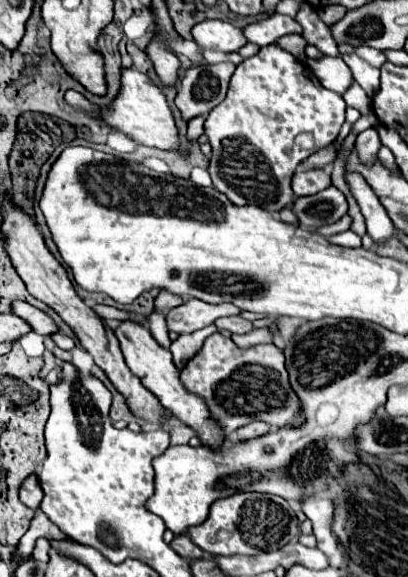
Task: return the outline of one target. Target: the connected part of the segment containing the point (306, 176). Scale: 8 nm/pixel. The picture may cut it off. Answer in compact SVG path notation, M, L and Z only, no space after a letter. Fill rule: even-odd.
M311 169L311 171L297 171L293 177L293 191L295 197L307 197L315 195L331 185L331 177L323 169Z

